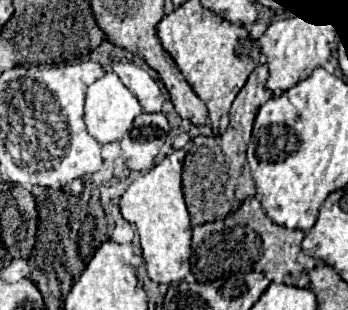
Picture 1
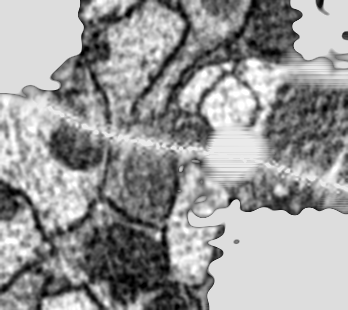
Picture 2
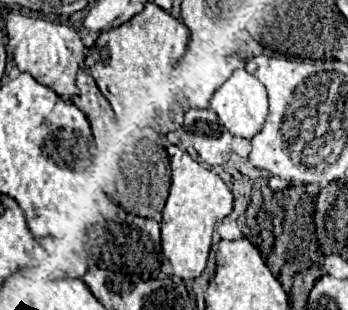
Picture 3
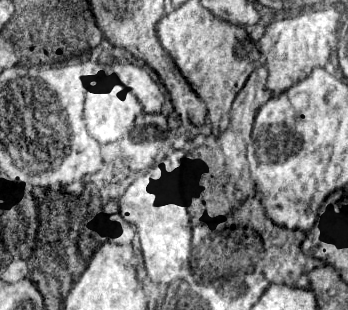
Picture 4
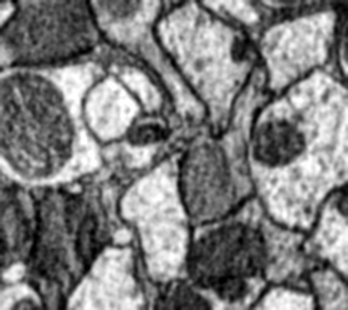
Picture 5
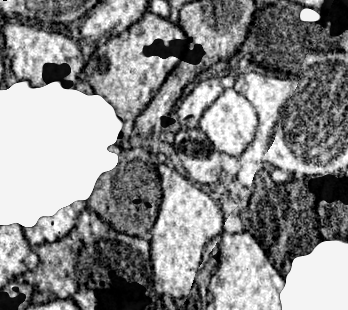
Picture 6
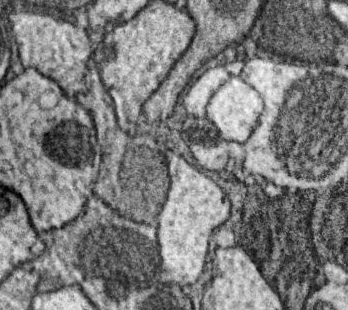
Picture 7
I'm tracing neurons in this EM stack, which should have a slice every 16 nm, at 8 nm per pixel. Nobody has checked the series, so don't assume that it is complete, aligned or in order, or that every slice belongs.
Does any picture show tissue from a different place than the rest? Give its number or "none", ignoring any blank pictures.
none

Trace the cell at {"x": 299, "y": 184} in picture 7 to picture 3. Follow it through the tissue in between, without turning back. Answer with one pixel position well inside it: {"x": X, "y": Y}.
{"x": 319, "y": 113}

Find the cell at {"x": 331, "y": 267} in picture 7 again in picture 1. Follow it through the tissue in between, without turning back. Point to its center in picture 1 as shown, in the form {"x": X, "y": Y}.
{"x": 17, "y": 269}

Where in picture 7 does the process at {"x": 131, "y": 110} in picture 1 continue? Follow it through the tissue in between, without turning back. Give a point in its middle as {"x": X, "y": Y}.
{"x": 234, "y": 108}

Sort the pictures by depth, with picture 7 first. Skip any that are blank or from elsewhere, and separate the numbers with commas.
7, 2, 6, 5, 3, 4, 1

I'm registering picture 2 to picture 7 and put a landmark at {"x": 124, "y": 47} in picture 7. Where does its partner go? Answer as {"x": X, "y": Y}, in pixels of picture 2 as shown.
{"x": 117, "y": 45}

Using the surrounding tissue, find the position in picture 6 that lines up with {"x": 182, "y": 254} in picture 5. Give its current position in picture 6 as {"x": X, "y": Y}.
{"x": 158, "y": 267}

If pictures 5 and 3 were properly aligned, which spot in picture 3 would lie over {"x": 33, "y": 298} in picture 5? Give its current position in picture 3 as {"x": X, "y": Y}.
{"x": 318, "y": 293}

